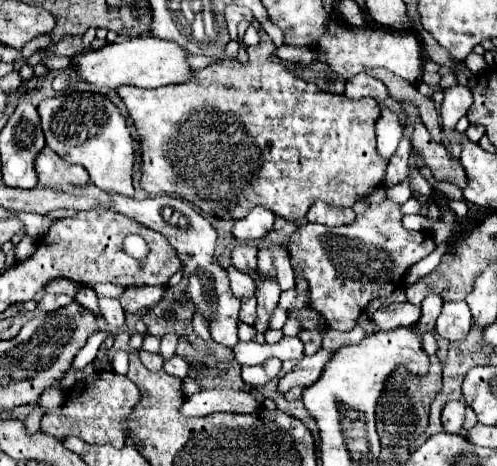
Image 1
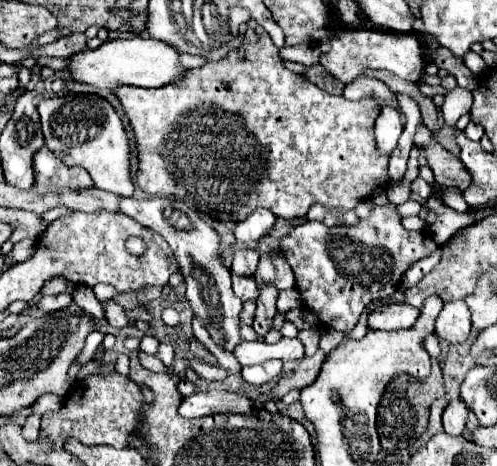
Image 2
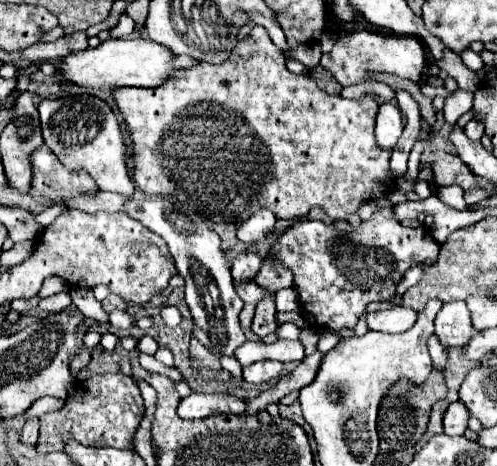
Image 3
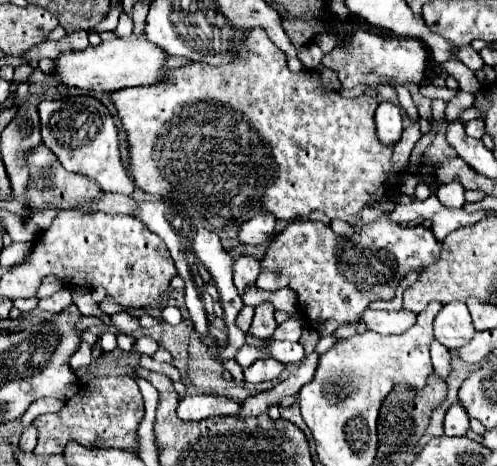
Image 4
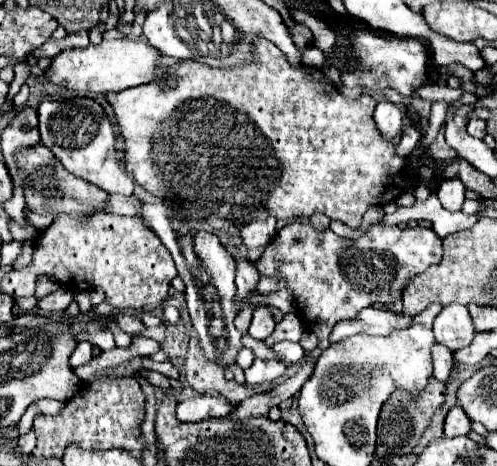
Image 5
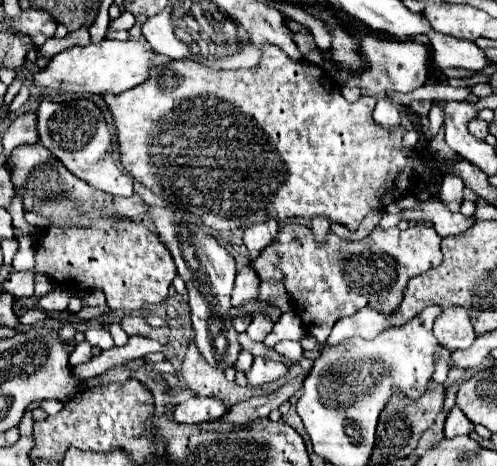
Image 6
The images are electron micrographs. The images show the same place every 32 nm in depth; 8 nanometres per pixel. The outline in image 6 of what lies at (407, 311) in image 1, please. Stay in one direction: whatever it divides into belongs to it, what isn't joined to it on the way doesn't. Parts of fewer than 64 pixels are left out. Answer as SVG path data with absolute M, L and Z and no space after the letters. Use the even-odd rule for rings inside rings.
M364 308L356 312L356 316L338 320L326 340L326 346L336 346L346 338L362 336L362 338L374 338L380 332L386 332L392 324L392 314L382 314L372 308Z

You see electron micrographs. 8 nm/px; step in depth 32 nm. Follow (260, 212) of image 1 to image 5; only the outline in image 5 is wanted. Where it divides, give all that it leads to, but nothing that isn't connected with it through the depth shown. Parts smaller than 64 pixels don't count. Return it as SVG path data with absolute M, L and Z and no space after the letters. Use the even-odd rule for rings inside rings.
M268 216L266 220L252 220L240 230L240 238L248 248L266 246L276 236L276 218Z

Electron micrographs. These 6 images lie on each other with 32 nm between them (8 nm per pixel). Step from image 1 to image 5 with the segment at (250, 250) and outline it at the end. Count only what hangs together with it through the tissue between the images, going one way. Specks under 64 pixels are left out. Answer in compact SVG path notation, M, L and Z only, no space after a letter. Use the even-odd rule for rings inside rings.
M240 260L236 264L236 296L244 302L244 298L256 290L260 274L256 272L256 262L252 260Z

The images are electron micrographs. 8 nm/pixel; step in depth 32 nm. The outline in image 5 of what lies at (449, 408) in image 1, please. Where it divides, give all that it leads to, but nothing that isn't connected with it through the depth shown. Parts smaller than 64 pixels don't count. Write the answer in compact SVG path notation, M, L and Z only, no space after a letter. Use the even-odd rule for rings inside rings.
M452 406L446 416L446 422L444 422L444 436L454 438L454 436L468 434L468 432L470 432L470 420L468 420L466 412L462 412L460 406Z

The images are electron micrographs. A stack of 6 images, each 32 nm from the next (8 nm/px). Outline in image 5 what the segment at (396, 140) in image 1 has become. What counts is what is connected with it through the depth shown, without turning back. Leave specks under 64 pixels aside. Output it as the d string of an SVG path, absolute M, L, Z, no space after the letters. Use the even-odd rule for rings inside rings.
M388 100L378 102L376 112L374 112L374 120L376 120L380 134L386 140L392 140L402 132L402 112L396 104L392 104Z

